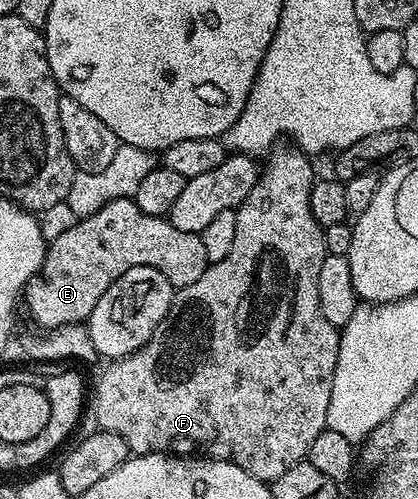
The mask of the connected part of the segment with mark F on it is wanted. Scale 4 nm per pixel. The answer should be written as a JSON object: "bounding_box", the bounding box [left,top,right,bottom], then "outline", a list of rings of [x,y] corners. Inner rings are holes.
{"bounding_box":[90,148,340,483],"outline":[[[277,148],[263,162],[260,177],[254,183],[250,195],[235,210],[238,228],[234,234],[234,244],[226,259],[209,264],[207,271],[195,283],[184,289],[176,289],[170,311],[158,323],[154,335],[138,351],[128,357],[115,358],[104,369],[104,374],[96,381],[96,398],[91,398],[90,411],[96,416],[101,430],[118,435],[133,454],[166,453],[169,455],[199,455],[211,457],[213,461],[232,461],[242,471],[254,475],[254,479],[265,483],[276,481],[280,475],[290,471],[298,462],[308,456],[310,443],[326,427],[326,407],[330,407],[330,391],[334,383],[334,367],[338,363],[340,334],[337,326],[326,323],[322,307],[318,307],[318,271],[326,256],[324,248],[325,229],[316,222],[310,211],[310,193],[312,191],[312,165],[309,154],[295,148]]]}

